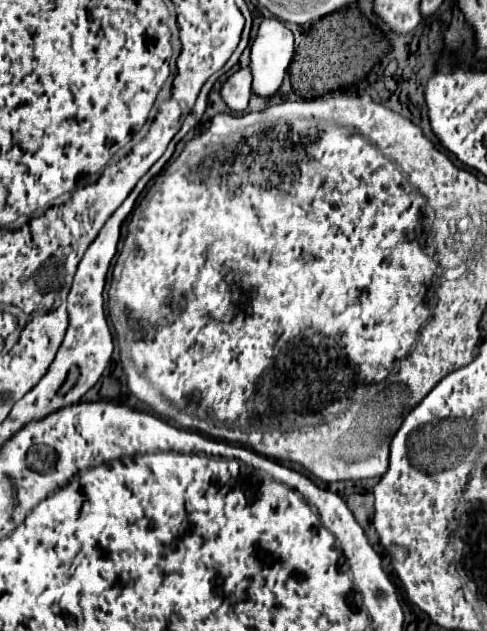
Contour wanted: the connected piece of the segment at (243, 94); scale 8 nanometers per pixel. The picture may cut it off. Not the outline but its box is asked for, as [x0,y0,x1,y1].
[221,67,251,111]

